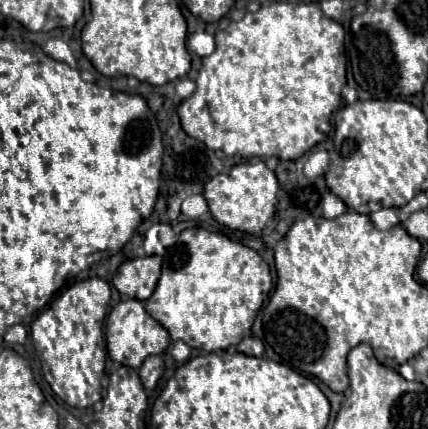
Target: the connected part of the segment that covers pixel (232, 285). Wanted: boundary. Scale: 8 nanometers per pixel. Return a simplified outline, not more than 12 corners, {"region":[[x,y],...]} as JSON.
{"region":[[187,228],[143,306],[197,350],[251,334],[273,280],[255,250]]}

